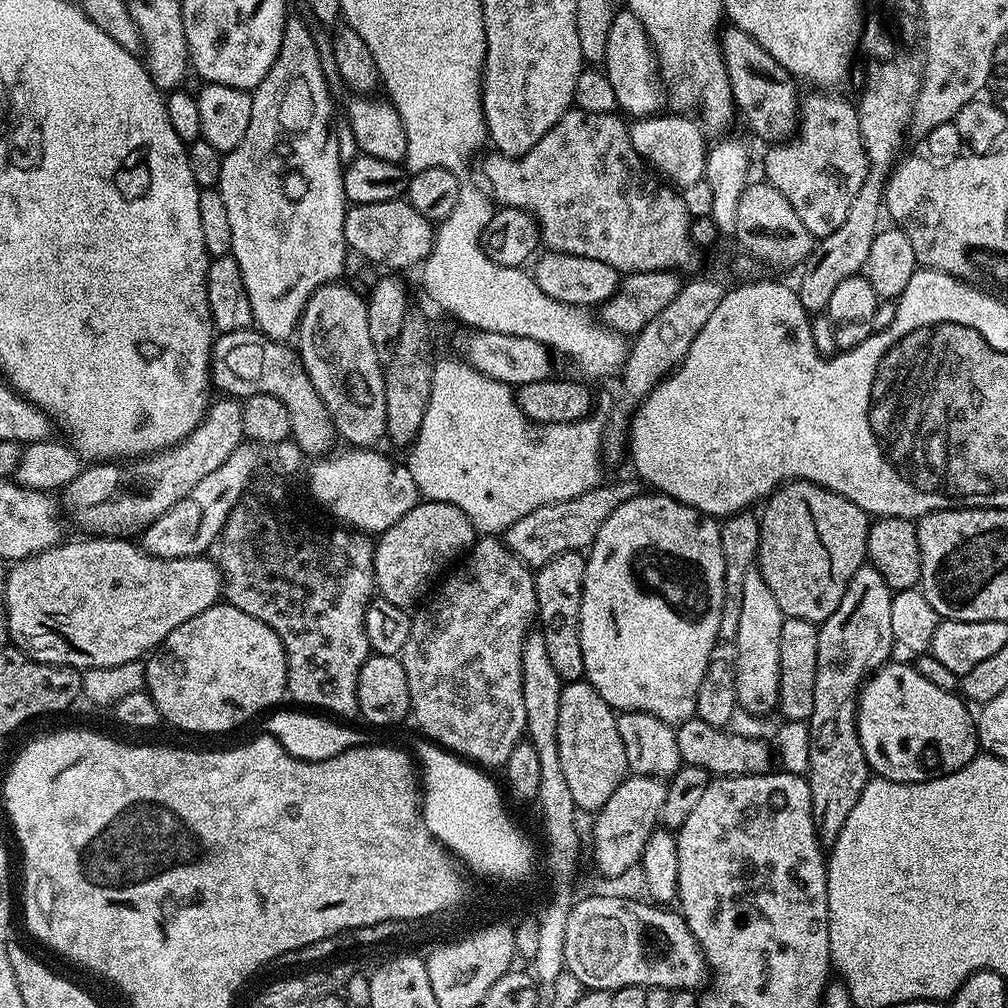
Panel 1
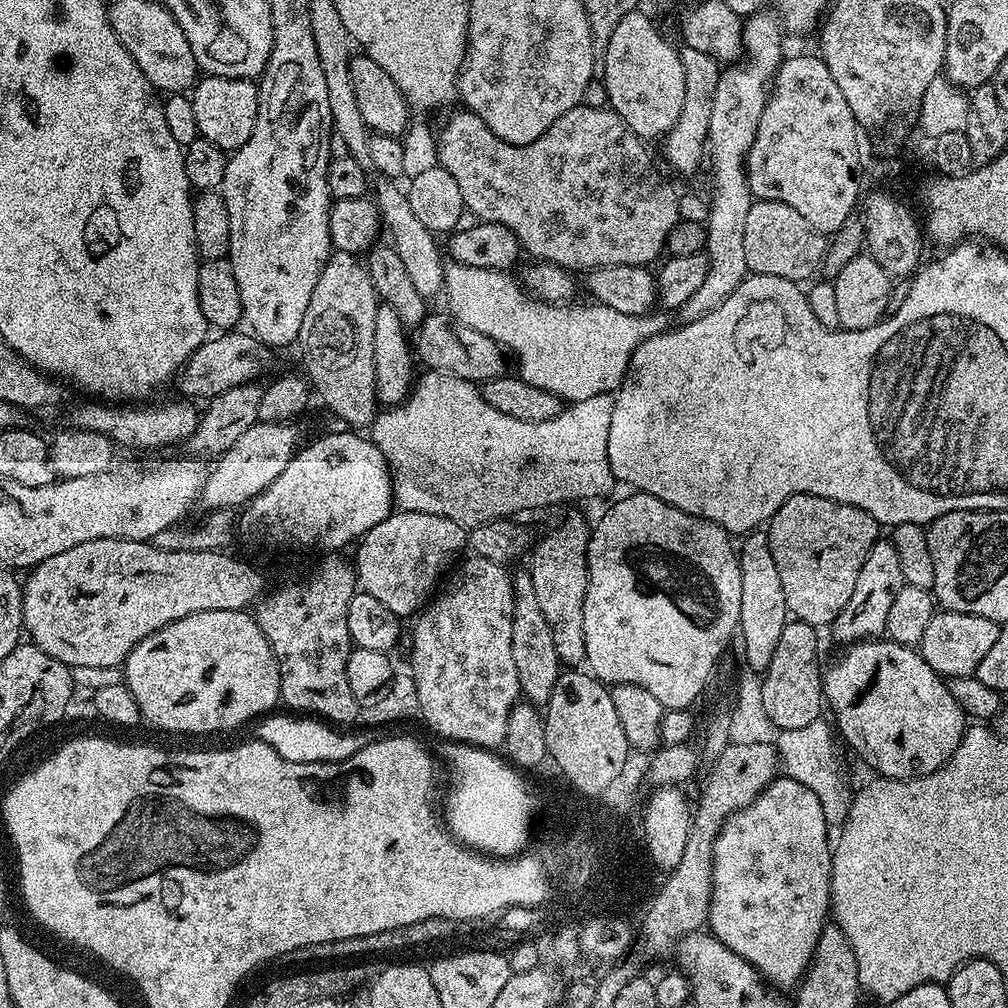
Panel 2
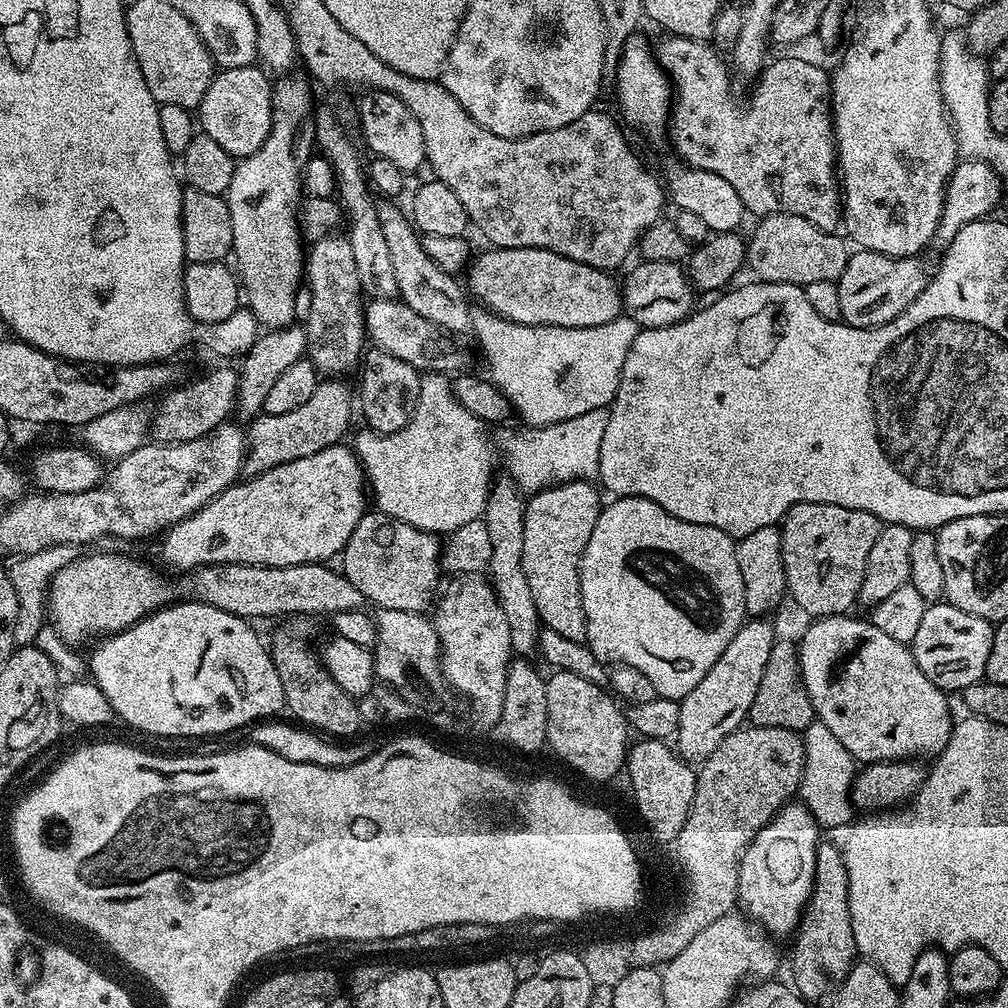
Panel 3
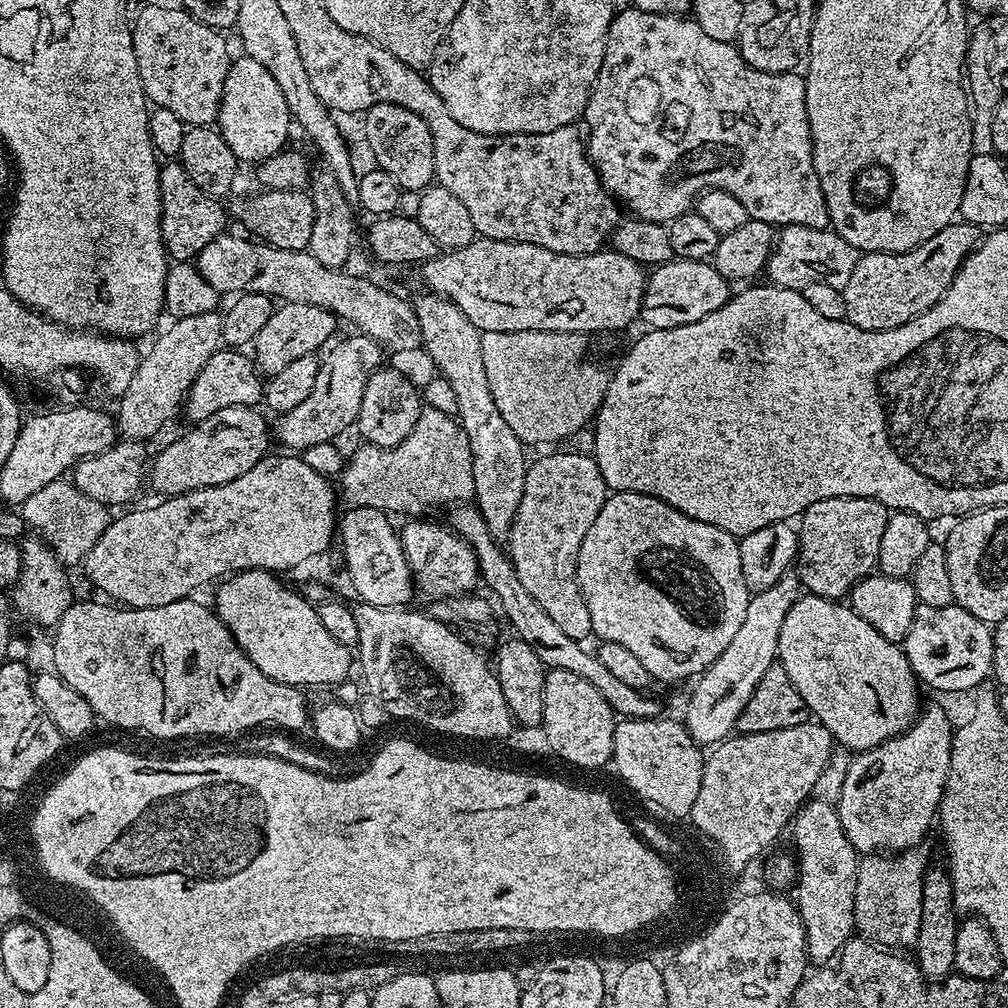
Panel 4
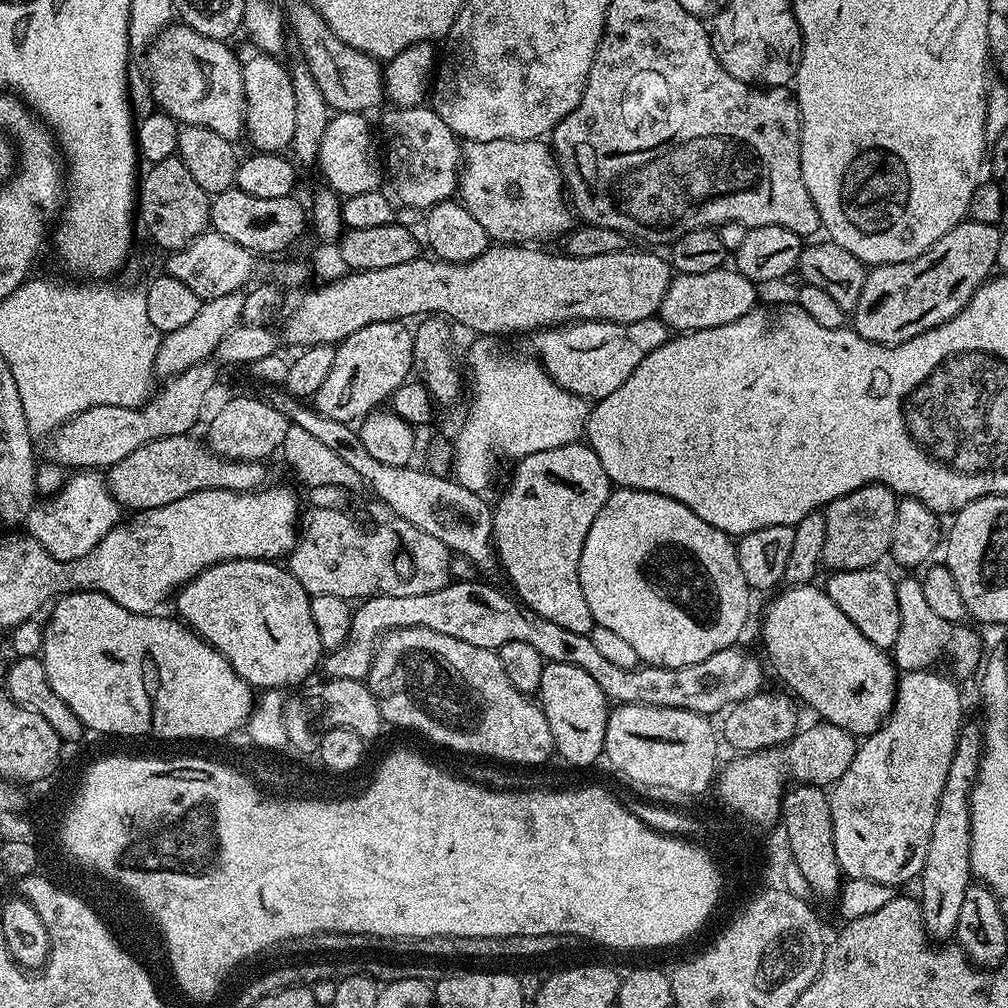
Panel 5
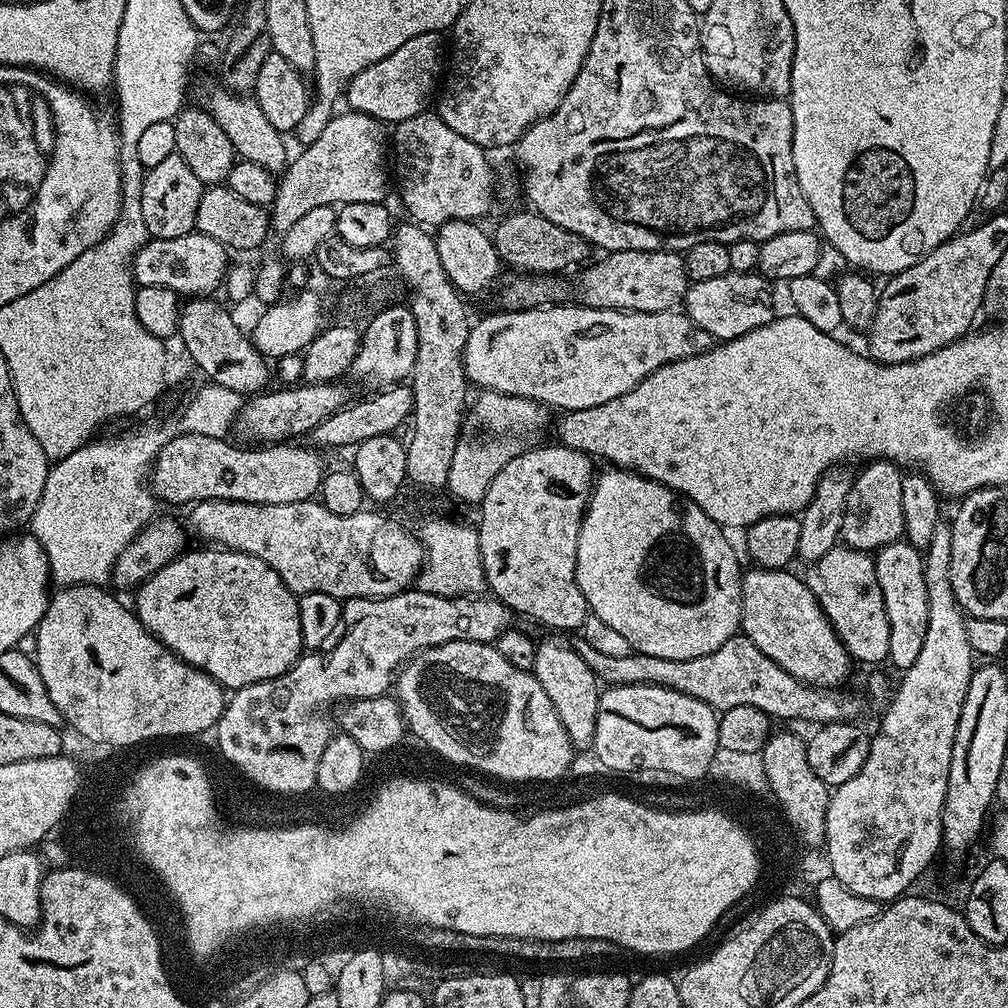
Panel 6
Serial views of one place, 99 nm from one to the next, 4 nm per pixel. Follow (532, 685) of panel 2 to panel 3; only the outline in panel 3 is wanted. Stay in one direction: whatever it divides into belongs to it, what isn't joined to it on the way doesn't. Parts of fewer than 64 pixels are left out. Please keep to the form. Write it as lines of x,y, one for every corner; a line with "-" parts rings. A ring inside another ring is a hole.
497,475
492,481
492,491
484,507
483,521
486,534
490,534
490,562
487,579
496,591
502,614
510,622
510,646
520,658
532,658
537,655
540,646
540,615
538,606
534,606
534,594
526,582
522,571
522,530
524,529
524,506
526,500
516,484
507,475

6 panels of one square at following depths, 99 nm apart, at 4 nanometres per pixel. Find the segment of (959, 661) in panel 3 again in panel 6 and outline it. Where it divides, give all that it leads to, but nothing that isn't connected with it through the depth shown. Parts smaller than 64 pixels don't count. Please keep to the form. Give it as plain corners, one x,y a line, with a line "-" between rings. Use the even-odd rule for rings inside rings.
901,538
880,549
874,556
878,586
882,586
882,594
886,602
886,618
890,622
890,650
888,660
897,670
909,668
918,658
918,650
922,650
922,638
926,638
928,629
928,599
926,598
926,578
924,577
924,557
921,549
914,547

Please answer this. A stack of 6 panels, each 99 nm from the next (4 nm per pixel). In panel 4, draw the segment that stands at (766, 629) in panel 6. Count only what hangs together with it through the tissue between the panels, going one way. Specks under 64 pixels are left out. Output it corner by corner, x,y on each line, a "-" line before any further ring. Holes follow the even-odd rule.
811,594
801,595
786,614
786,622
782,622
778,663
784,667
786,674
790,674
790,682
794,682
794,690
802,694
802,702
806,702
809,713
826,726
826,730
830,730
833,741
841,749
853,753
865,752
886,742
891,736
902,734
916,721
922,708
921,689
903,647
882,638
882,634
878,634
866,618
859,616
844,602

